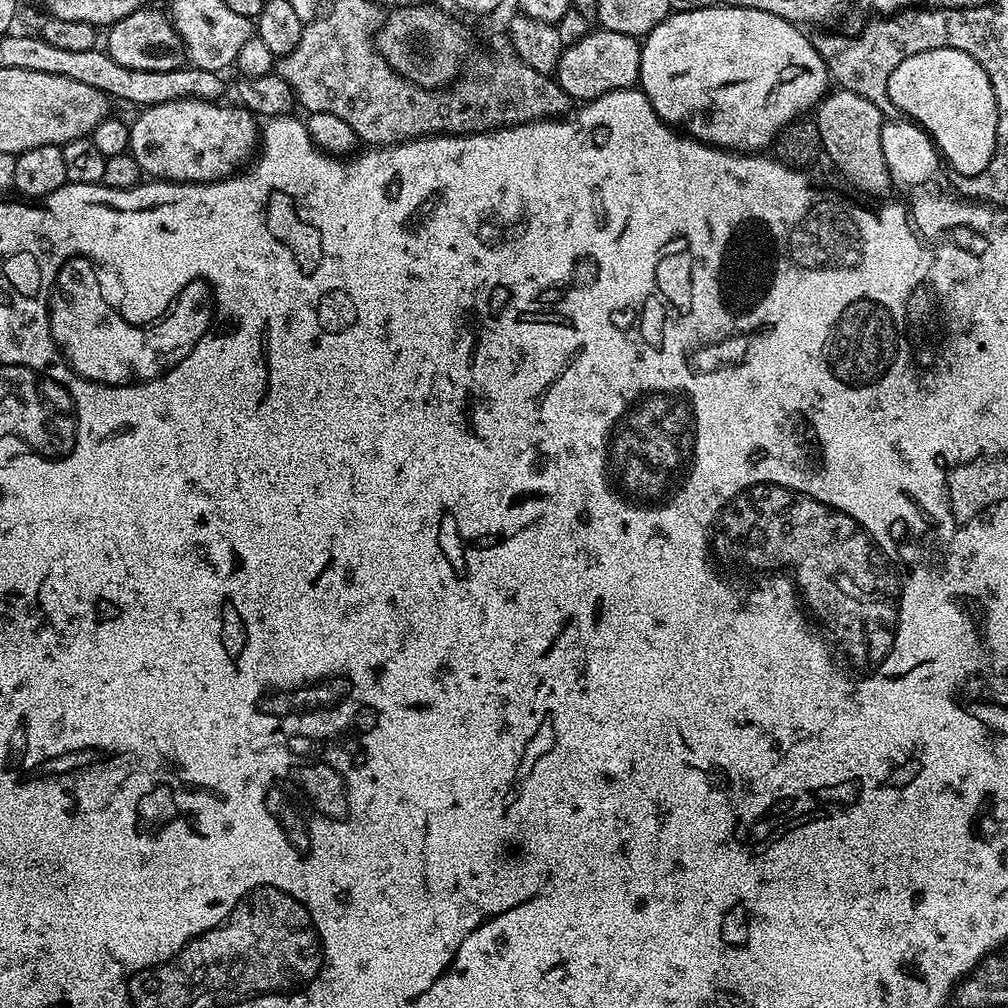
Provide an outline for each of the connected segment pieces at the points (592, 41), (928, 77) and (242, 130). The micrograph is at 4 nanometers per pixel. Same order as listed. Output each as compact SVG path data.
M595 30L589 36L584 36L581 40L576 40L565 47L564 52L560 55L560 61L554 73L554 79L560 83L562 90L572 96L573 101L587 102L597 100L602 94L631 88L640 79L640 46L641 41L634 36L626 34L614 34L603 30Z
M931 48L907 56L887 79L887 93L893 107L917 123L934 140L940 154L961 177L977 176L990 164L997 142L997 100L989 75L972 55L953 48Z
M175 100L143 109L140 117L131 121L128 143L130 154L138 162L141 173L148 178L170 180L173 184L208 184L211 180L225 180L228 176L237 175L257 155L258 120L243 106L220 106L208 100Z

